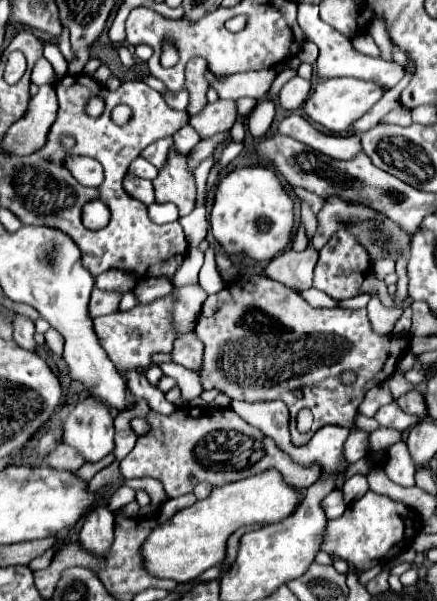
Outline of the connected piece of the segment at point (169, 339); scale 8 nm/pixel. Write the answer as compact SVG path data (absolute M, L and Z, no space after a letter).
M174 292L170 296L166 296L166 298L162 298L162 300L156 300L156 302L148 304L148 306L136 306L130 312L114 312L114 314L108 314L108 316L94 318L94 332L96 332L98 340L100 340L100 346L106 350L108 358L114 362L118 374L124 380L126 380L126 374L130 370L136 370L140 366L148 368L152 354L170 352L172 350L172 344L174 344L174 338L176 338L176 336L172 336L172 328L168 324L168 316L172 314L172 296L174 296Z

